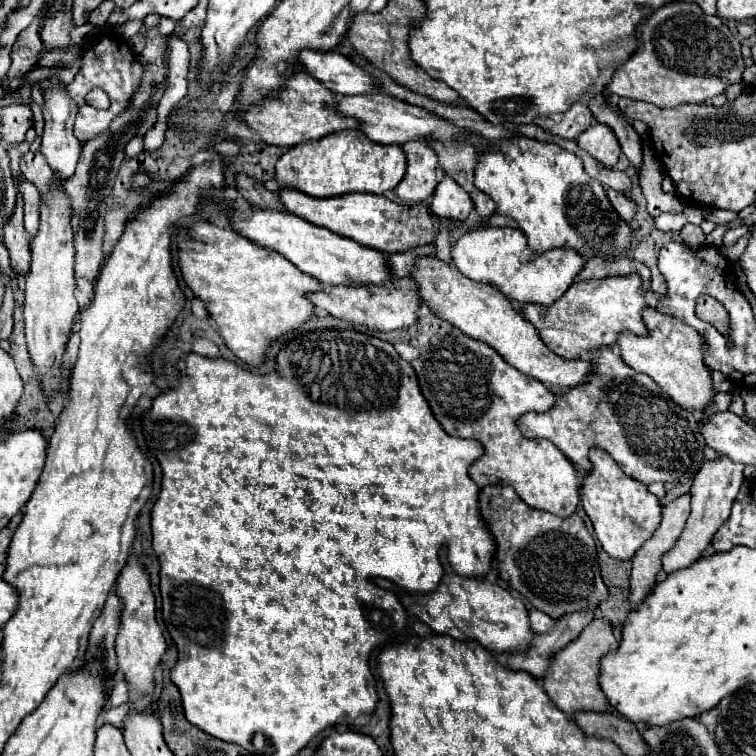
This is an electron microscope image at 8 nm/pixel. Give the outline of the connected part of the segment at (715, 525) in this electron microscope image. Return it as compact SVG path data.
M722 455L714 461L704 461L704 465L698 469L694 483L690 487L692 511L686 521L686 527L684 527L682 535L676 539L674 547L668 553L664 553L664 557L662 557L662 569L666 573L674 573L678 569L690 567L694 561L698 561L702 557L702 551L712 543L714 533L722 527L722 523L730 515L730 507L744 483L742 471L744 471L742 465L736 465L734 461L728 461L728 457L722 457Z

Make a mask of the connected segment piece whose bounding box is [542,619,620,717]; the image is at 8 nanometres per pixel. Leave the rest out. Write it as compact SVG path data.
M594 619L584 633L576 639L576 643L572 641L572 645L568 649L564 649L564 653L556 653L556 659L552 661L552 669L548 669L548 673L542 679L542 687L548 693L548 697L552 699L552 703L564 711L566 715L574 717L580 711L594 711L594 713L610 713L612 707L606 699L606 695L600 689L600 663L602 659L618 649L618 641L612 635L612 627L606 619Z

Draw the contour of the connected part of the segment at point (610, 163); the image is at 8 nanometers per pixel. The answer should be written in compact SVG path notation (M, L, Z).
M604 123L590 125L584 133L576 137L576 143L580 149L588 151L592 157L596 157L596 161L606 167L614 167L622 153L618 137L612 133L612 127Z

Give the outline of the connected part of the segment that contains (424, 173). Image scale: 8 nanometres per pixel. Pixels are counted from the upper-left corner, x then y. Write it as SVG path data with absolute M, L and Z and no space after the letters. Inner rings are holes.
M410 141L402 145L406 153L406 175L396 187L396 195L402 203L422 203L434 193L438 185L438 155L422 141Z

